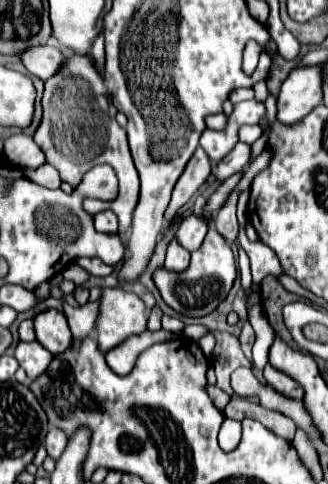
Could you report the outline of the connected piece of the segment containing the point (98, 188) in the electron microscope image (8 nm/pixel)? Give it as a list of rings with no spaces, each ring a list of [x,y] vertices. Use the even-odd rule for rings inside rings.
[[[98,165],[90,169],[84,179],[94,179],[94,199],[114,199],[118,191],[118,179],[110,165]]]

